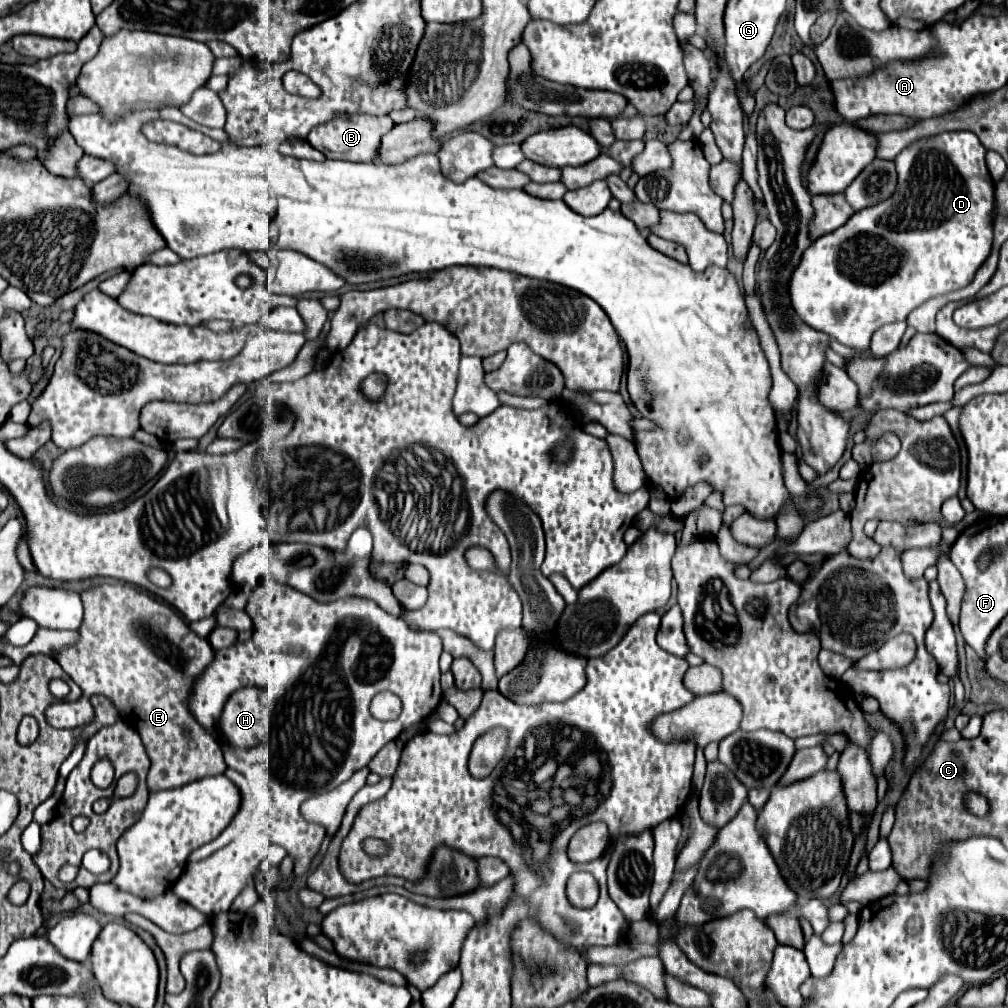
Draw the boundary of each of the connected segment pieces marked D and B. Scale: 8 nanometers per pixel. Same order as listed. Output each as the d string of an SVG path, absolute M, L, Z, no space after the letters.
M943 132L909 144L897 158L897 188L891 198L855 212L841 228L811 244L791 278L795 312L843 346L869 350L871 336L885 324L907 320L923 302L965 288L989 258L993 244L995 184L985 164L987 150L973 132Z
M355 114L355 116L339 116L315 130L309 132L307 142L323 152L331 160L349 160L349 162L375 162L379 156L381 136L393 128L393 120L389 116L369 116L369 114Z

